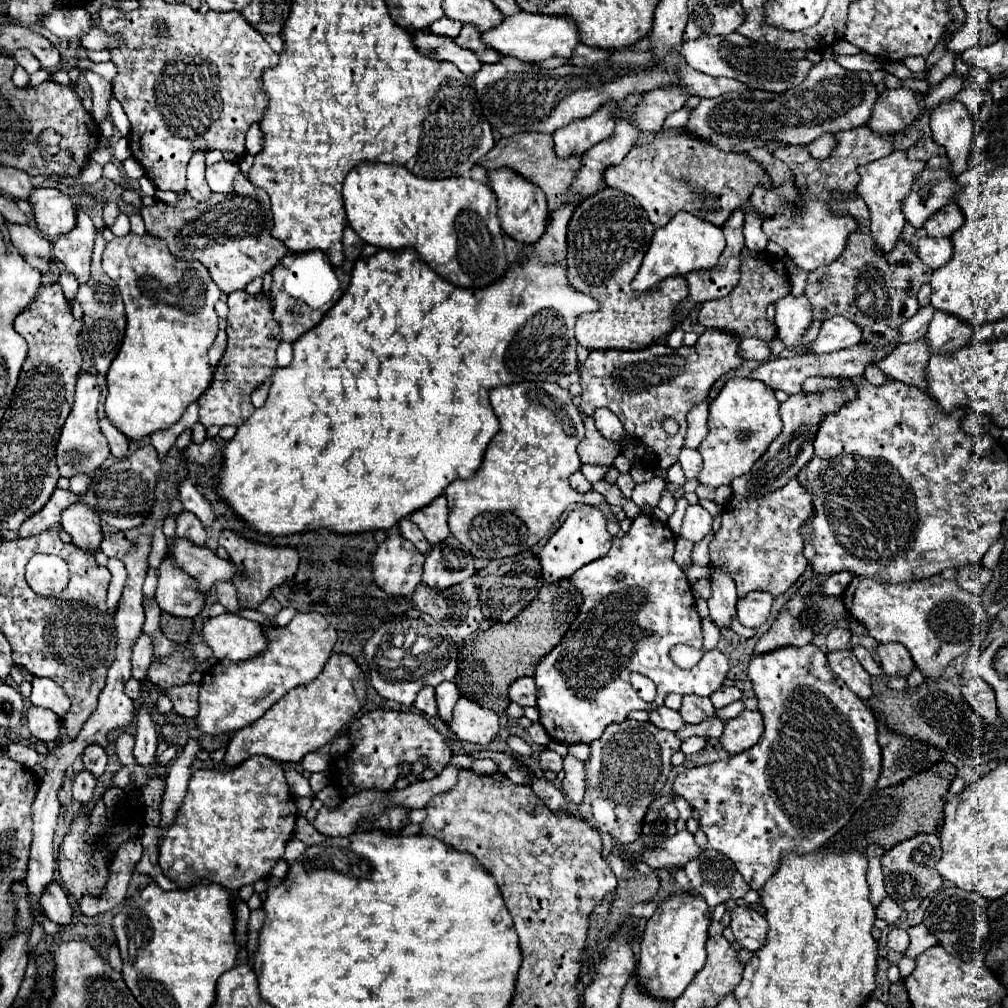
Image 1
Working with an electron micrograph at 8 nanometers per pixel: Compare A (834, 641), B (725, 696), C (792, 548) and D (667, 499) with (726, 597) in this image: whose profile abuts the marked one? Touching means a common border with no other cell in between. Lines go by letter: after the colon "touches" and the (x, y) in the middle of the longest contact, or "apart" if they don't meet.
A: apart
B: apart
C: touches (731, 577)
D: apart

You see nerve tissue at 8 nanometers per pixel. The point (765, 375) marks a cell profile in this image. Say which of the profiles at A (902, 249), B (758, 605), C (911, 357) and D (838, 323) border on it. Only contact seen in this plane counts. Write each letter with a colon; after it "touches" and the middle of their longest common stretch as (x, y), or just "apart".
A: touches (875, 346)
B: apart
C: touches (884, 355)
D: touches (832, 351)

